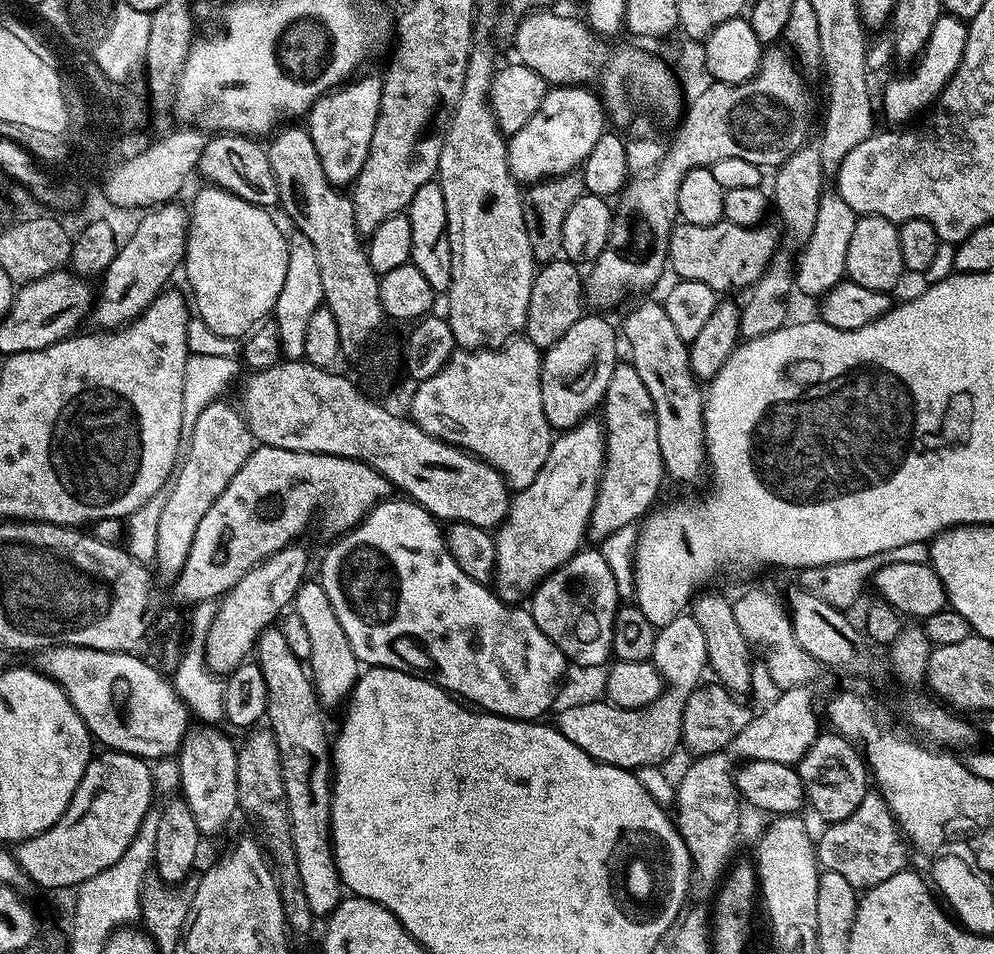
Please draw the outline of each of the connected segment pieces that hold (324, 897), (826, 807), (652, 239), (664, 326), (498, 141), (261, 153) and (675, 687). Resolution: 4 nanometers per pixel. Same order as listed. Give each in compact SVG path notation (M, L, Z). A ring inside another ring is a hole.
M273 626L256 639L254 649L255 663L259 664L262 676L266 678L266 694L268 695L268 711L266 713L267 727L278 742L278 754L282 762L282 782L286 786L286 802L292 827L292 845L298 858L298 874L302 890L306 890L306 902L310 902L313 917L327 918L340 905L342 885L336 869L336 859L332 853L332 749L330 747L330 732L324 729L324 716L316 685L312 682L305 661L299 660L286 643L286 634L282 634L279 626Z
M831 730L821 731L795 770L802 778L807 807L812 807L824 822L850 818L870 790L870 773L861 749Z
M768 46L763 49L760 58L760 68L746 82L741 84L717 84L709 83L709 88L704 88L696 97L687 101L686 107L682 113L682 119L679 121L676 133L672 136L672 141L669 139L666 144L666 151L662 162L658 162L658 166L649 172L646 176L637 176L629 179L625 189L618 197L618 212L624 216L629 216L630 219L636 220L636 224L640 228L632 229L628 224L613 223L612 233L608 239L608 245L602 250L602 254L598 254L598 258L593 260L586 272L586 279L583 281L583 291L586 293L586 300L589 305L593 304L593 309L604 310L600 308L616 308L623 302L627 296L632 296L635 292L644 292L647 288L652 288L660 280L660 275L666 272L668 268L668 235L672 233L673 228L678 223L680 211L678 210L678 190L682 187L682 178L686 178L686 174L692 168L706 168L714 162L722 162L722 158L743 158L745 162L754 162L761 170L772 170L783 164L786 158L790 158L798 149L805 147L809 143L808 131L812 128L812 92L808 89L808 84L803 80L801 69L798 67L797 61L783 47Z
M644 300L638 303L624 318L620 325L622 335L628 338L631 345L634 370L638 370L638 378L646 386L650 394L650 402L654 402L654 418L658 422L658 450L662 450L662 462L669 481L676 484L696 484L705 479L708 451L704 441L704 397L701 381L691 370L689 345L675 333L671 319L661 301Z
M473 43L472 53L466 62L462 94L456 99L456 106L444 129L438 169L442 198L446 198L446 230L452 255L452 281L446 293L446 319L457 345L464 350L503 348L509 340L525 331L531 284L538 269L530 250L530 234L526 234L526 222L522 214L522 188L512 176L508 165L508 142L488 102L488 91L497 67L495 50L488 44Z
M235 132L213 135L206 142L198 172L208 179L205 181L209 185L226 190L251 204L257 204L259 208L272 210L279 205L278 178L274 178L268 149L259 139L237 136Z
M684 613L666 626L657 629L654 642L652 663L660 672L664 680L664 692L647 705L644 709L626 709L609 703L607 700L598 700L588 704L579 704L571 709L564 710L555 715L554 726L564 737L578 746L586 754L604 764L612 764L620 769L636 771L638 768L661 767L666 764L674 752L681 745L681 724L684 717L685 704L693 690L700 686L703 674L708 668L708 655L706 654L706 638L703 631L694 621L691 613Z

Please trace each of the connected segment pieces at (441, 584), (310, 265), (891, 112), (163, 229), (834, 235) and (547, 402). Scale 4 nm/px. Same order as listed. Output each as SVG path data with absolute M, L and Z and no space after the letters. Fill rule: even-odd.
M389 498L371 508L368 515L356 527L344 533L333 543L336 545L325 554L324 561L320 564L320 573L318 573L320 585L326 590L326 598L330 598L330 606L334 606L334 614L338 614L338 622L342 622L342 630L346 630L350 650L354 650L357 660L364 666L404 668L406 662L402 657L396 656L395 644L396 640L402 639L403 636L409 636L410 639L417 640L424 647L425 654L432 659L432 664L436 667L435 683L457 697L463 698L469 705L511 720L539 721L541 718L547 717L544 715L549 715L552 712L551 703L554 702L555 695L558 694L560 685L564 681L566 661L562 650L558 650L558 646L554 646L554 642L550 642L550 638L546 638L546 634L542 634L542 630L538 630L538 622L534 622L531 611L527 607L507 604L496 595L488 584L474 582L474 578L470 578L470 574L466 574L462 570L462 566L458 566L458 562L450 554L445 533L436 517L431 516L415 500L396 499Z
M295 230L287 233L288 253L286 254L286 282L282 282L282 294L274 309L274 321L280 335L280 351L285 359L301 359L306 346L306 326L314 310L324 304L322 278L318 271L318 257L306 234Z
M942 14L938 18L928 44L913 63L917 64L913 66L912 73L909 76L894 77L884 88L884 116L892 123L889 125L903 125L908 122L903 120L910 119L915 112L922 111L928 103L931 105L939 97L941 90L947 86L948 79L958 70L967 41L968 26L965 21L947 14Z
M169 202L145 211L140 216L137 230L128 240L117 247L110 266L98 284L98 295L90 313L100 330L119 330L125 324L139 318L158 298L161 292L169 287L168 279L184 263L184 251L188 245L188 222L190 212L180 202ZM104 280L104 281L103 281Z
M821 192L814 230L808 241L799 249L798 259L794 264L794 288L797 293L819 298L826 295L839 280L845 279L846 249L850 246L850 237L854 234L857 219L856 212L850 210L850 206L846 206L840 192Z
M584 314L580 320L574 322L558 342L546 349L540 361L543 409L546 410L546 418L554 430L567 430L578 426L595 413L592 412L595 408L597 411L603 405L606 386L610 386L610 374L614 374L618 363L615 356L617 329L615 327L612 329L611 322L600 317L603 315L592 315L596 316Z

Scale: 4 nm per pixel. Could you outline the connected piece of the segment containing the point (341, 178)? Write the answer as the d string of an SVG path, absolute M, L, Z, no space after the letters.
M379 75L358 76L314 100L312 109L306 113L306 127L314 142L314 150L318 150L318 158L322 158L322 170L326 170L326 178L329 182L337 186L351 185L358 178L366 162L366 154L370 150L370 138L374 138L374 126L380 113L381 77Z

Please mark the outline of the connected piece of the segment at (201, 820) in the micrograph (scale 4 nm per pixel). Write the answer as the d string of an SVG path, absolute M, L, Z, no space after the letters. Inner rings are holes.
M189 727L184 740L180 743L178 759L180 763L179 791L182 799L190 806L190 814L194 814L194 822L198 822L201 837L208 838L215 832L220 832L232 820L232 815L237 815L240 803L238 802L238 758L237 745L232 745L228 736L223 736L216 728Z

